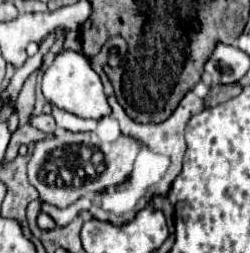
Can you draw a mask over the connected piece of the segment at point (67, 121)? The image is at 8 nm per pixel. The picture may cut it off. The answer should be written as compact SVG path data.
M53 107L53 117L55 117L57 125L67 131L93 131L97 125L97 121L93 121L93 119L81 119L81 117L75 117L57 107Z

